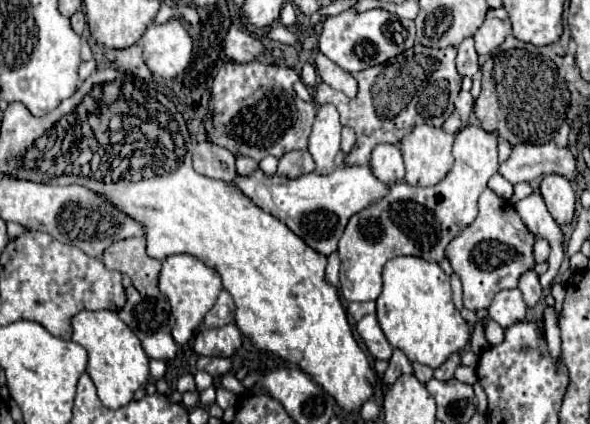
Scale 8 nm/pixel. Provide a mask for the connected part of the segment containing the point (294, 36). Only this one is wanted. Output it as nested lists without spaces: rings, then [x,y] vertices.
[[[280,25],[274,27],[274,29],[270,29],[268,31],[268,37],[274,39],[274,41],[280,41],[280,43],[288,43],[288,45],[294,45],[294,43],[300,41],[300,35],[298,33],[294,33],[290,29],[282,29]]]

